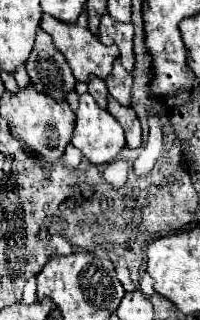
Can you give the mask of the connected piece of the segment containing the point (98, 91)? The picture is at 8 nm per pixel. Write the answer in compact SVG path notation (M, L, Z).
M91 76L91 80L87 82L87 86L89 86L89 94L97 100L97 104L101 108L105 108L105 104L107 104L107 88L105 88L105 82L99 80L97 76Z

